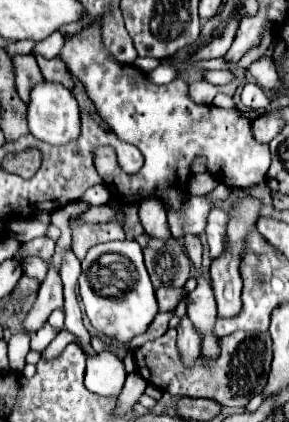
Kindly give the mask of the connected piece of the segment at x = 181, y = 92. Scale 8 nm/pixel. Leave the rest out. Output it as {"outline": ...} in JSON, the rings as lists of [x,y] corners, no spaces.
{"outline":[[[92,22],[94,26],[82,28],[78,34],[64,34],[64,46],[58,54],[62,62],[66,62],[66,68],[70,74],[74,74],[86,88],[86,94],[96,106],[96,112],[100,118],[110,126],[110,130],[124,142],[134,144],[142,156],[144,156],[144,166],[136,174],[126,174],[122,168],[116,166],[116,154],[114,152],[96,152],[96,170],[108,190],[112,192],[112,198],[118,200],[120,204],[138,204],[146,198],[158,198],[164,204],[168,204],[172,210],[182,210],[182,198],[186,198],[188,190],[188,180],[192,176],[192,164],[196,158],[206,160],[206,172],[218,178],[218,182],[226,184],[228,188],[248,188],[254,184],[264,182],[266,170],[270,166],[270,150],[266,144],[260,144],[252,136],[252,122],[240,114],[238,108],[224,110],[214,104],[194,104],[192,98],[188,96],[188,82],[182,78],[176,78],[174,82],[166,86],[158,86],[148,80],[146,72],[136,68],[134,64],[122,64],[112,54],[104,48],[102,44],[102,34],[100,34],[100,22]]]}

